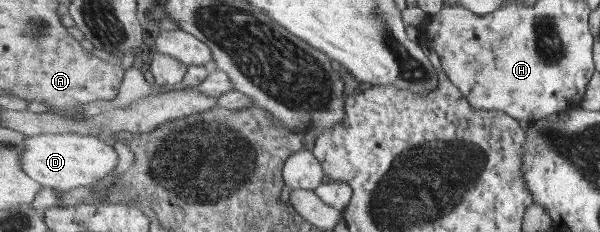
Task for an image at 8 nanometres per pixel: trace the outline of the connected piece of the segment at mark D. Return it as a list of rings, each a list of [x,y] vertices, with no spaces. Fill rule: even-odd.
[[[70,132],[27,136],[21,152],[23,169],[43,187],[51,187],[61,192],[97,183],[99,179],[103,179],[105,175],[110,175],[113,169],[115,170],[117,161],[119,157],[113,145],[106,145],[102,137]]]

